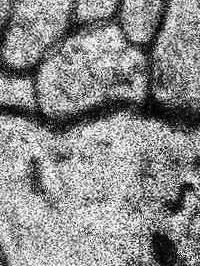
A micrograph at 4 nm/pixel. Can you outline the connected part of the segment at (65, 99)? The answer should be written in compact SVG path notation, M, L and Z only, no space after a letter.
M115 21L84 25L79 29L69 30L53 47L52 52L37 65L34 72L34 89L38 89L36 111L48 121L75 121L113 105L144 105L150 99L148 53L143 47L130 45L130 41L126 41L126 36Z

